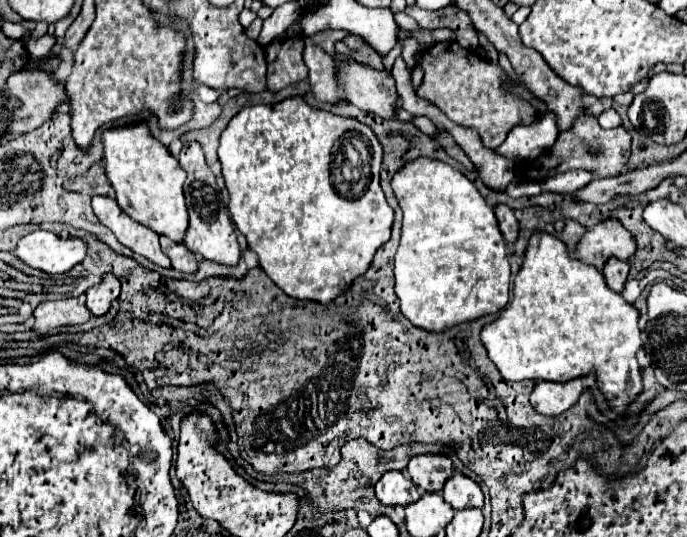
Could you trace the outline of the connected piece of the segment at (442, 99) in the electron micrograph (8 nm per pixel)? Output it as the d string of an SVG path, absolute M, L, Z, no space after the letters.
M438 42L426 50L422 70L424 78L416 94L438 106L452 122L476 128L486 148L498 148L514 126L534 122L534 106L502 88L505 71L500 65L482 60L476 52L464 50L458 42Z

